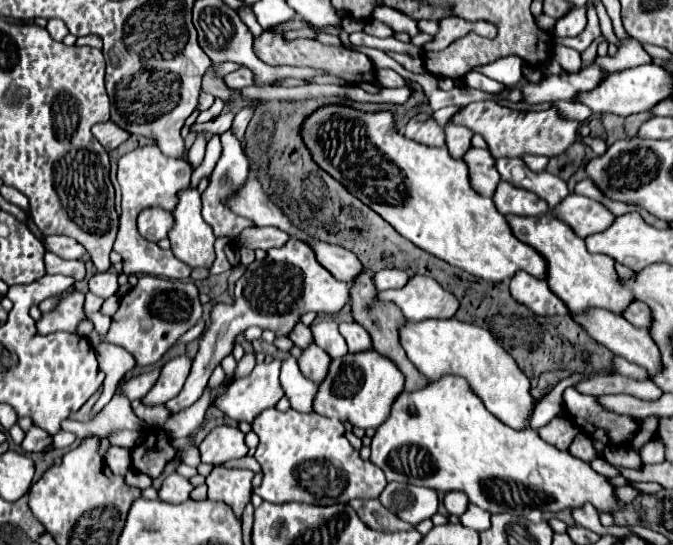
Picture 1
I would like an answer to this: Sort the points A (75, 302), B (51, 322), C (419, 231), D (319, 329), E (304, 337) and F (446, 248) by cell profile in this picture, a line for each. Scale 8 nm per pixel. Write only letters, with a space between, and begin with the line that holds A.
A B
C F
D
E

